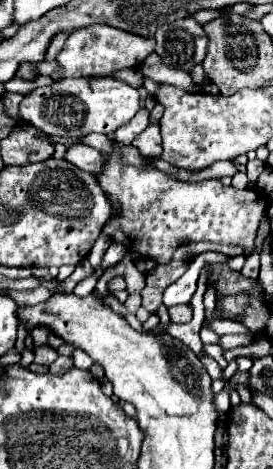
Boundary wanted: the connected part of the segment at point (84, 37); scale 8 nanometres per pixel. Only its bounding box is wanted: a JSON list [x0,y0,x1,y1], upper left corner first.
[51,24,155,80]

